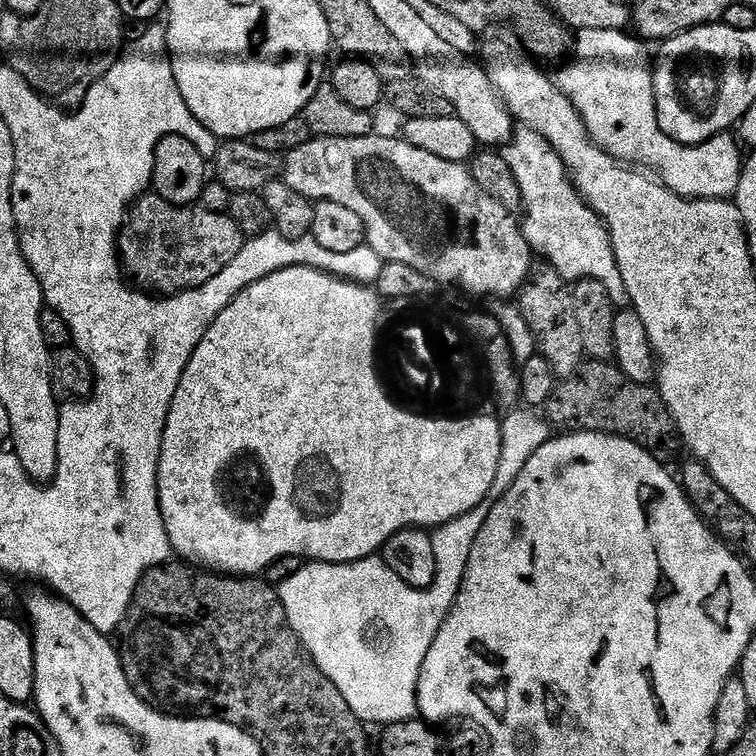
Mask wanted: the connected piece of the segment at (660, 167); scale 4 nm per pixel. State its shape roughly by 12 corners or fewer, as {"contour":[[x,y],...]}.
{"contour":[[576,32],[556,88],[592,141],[683,200],[735,197],[737,137],[694,148],[656,117],[653,65]]}

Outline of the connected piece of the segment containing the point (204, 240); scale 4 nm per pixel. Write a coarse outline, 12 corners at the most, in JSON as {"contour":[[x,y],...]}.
{"contour":[[136,202],[120,266],[167,298],[211,284],[246,237],[231,215]]}

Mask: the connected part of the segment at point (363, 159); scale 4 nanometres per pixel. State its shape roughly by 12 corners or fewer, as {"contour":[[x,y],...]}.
{"contour":[[403,138],[293,147],[338,202],[425,281],[515,297],[534,253],[465,165]]}

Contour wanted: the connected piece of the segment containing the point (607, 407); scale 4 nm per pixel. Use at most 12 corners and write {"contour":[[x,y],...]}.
{"contour":[[588,362],[546,405],[561,433],[661,454],[678,444],[655,387]]}

